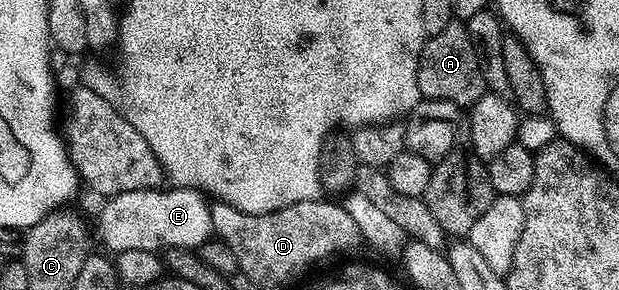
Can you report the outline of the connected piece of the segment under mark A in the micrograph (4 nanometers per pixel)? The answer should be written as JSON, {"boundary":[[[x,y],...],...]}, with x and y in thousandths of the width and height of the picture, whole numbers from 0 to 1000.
{"boundary":[[[729,69],[717,110],[693,121],[682,148],[682,176],[675,197],[675,300],[683,341],[724,345],[743,372],[758,372],[769,345],[788,321],[788,272],[775,197],[774,162],[753,107],[753,79],[746,69]]]}

